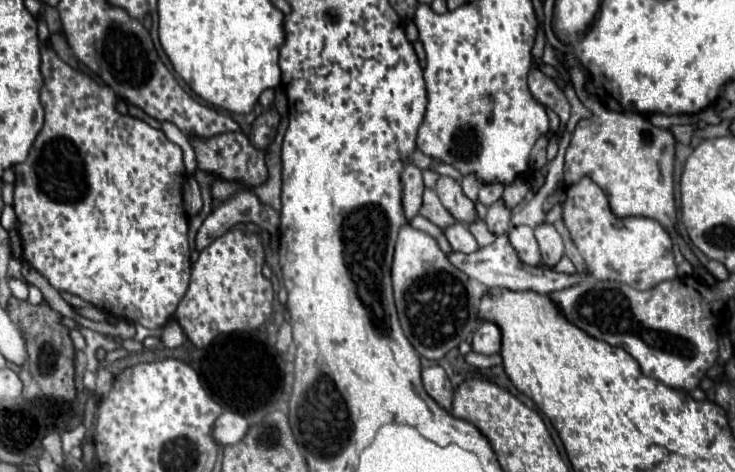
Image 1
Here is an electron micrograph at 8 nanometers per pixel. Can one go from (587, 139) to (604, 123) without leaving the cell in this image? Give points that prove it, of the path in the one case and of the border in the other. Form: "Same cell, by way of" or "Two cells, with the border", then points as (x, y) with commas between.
Same cell, by way of (598, 139)

